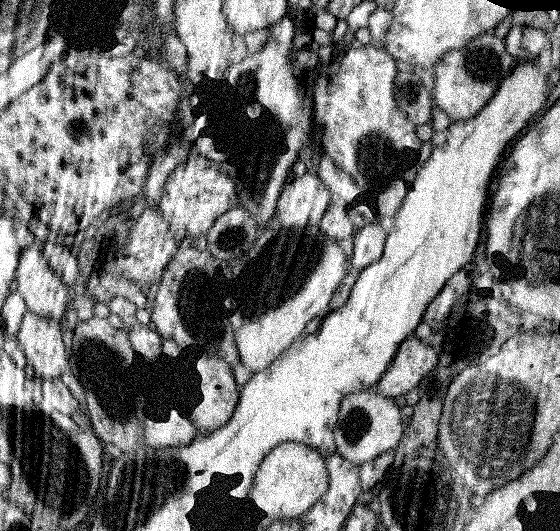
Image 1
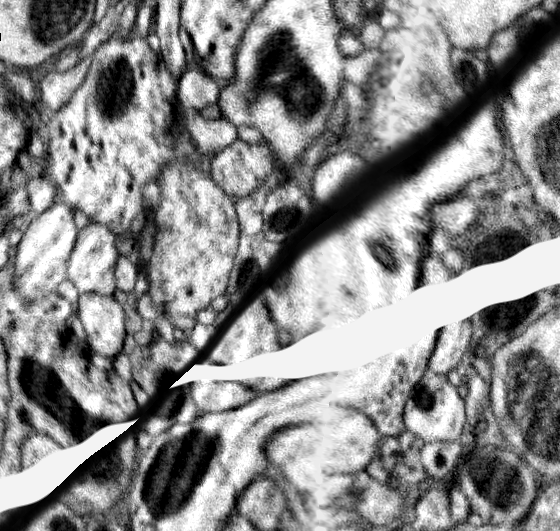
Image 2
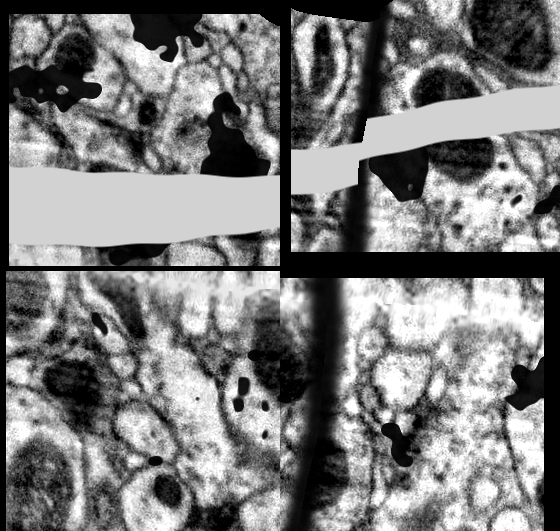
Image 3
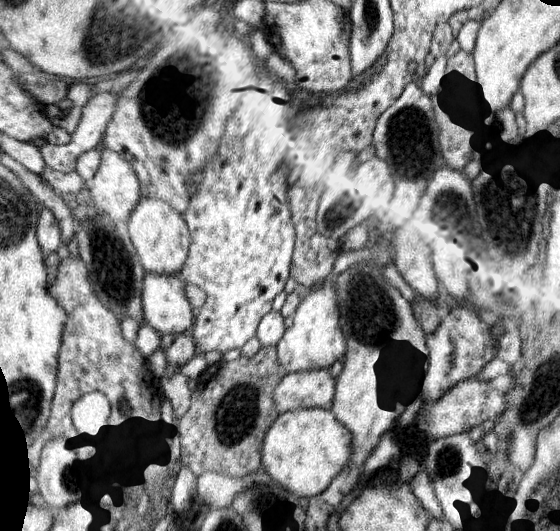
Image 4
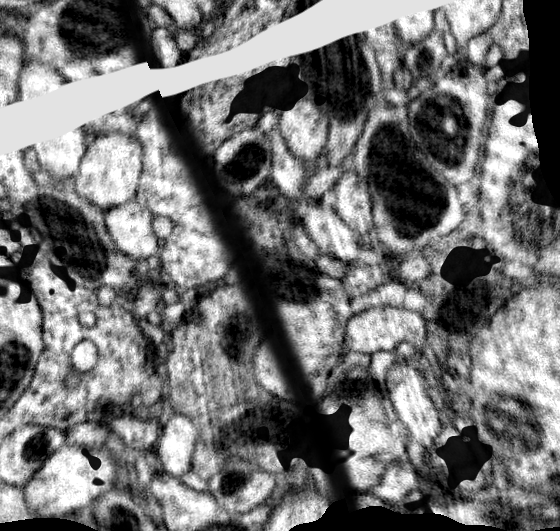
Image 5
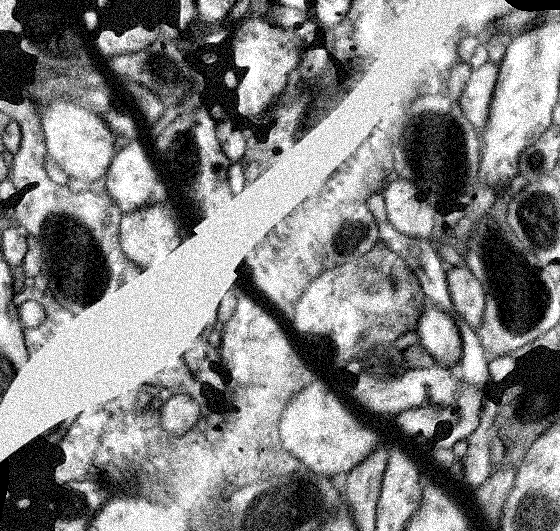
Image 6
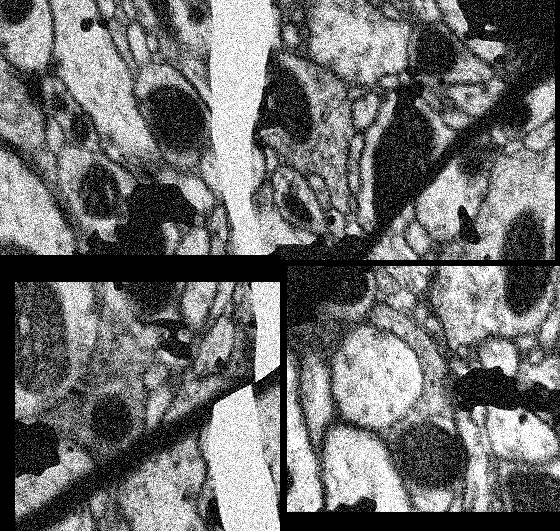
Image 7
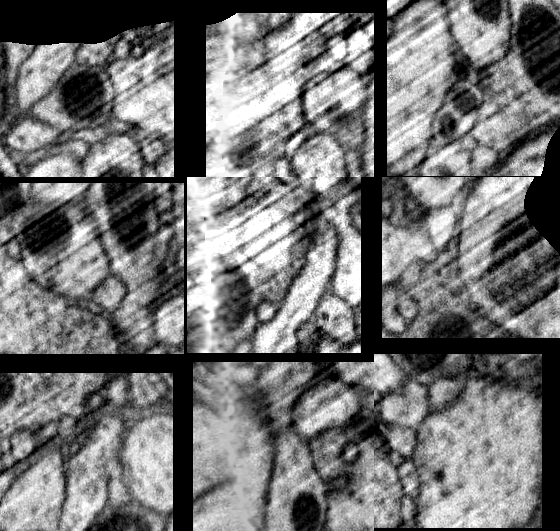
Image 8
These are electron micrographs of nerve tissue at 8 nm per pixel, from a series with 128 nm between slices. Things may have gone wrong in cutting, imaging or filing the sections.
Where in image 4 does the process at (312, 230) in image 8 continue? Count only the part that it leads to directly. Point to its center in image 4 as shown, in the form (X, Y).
(313, 340)

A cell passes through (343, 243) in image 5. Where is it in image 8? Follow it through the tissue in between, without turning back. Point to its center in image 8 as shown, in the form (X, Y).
(335, 318)

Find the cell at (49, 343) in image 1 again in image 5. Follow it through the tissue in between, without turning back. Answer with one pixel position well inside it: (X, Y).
(130, 226)

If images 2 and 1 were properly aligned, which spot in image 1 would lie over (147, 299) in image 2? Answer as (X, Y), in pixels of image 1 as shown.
(95, 298)

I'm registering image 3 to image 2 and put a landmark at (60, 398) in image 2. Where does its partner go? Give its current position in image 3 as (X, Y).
(472, 469)

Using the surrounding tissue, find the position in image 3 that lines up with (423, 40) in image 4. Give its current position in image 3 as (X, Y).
(250, 63)

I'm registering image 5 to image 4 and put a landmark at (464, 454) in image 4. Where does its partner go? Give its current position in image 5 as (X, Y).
(407, 364)

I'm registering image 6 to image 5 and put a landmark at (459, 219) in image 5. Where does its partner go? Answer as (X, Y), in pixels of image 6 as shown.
(554, 320)

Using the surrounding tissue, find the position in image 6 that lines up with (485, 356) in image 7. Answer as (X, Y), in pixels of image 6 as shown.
(183, 426)

